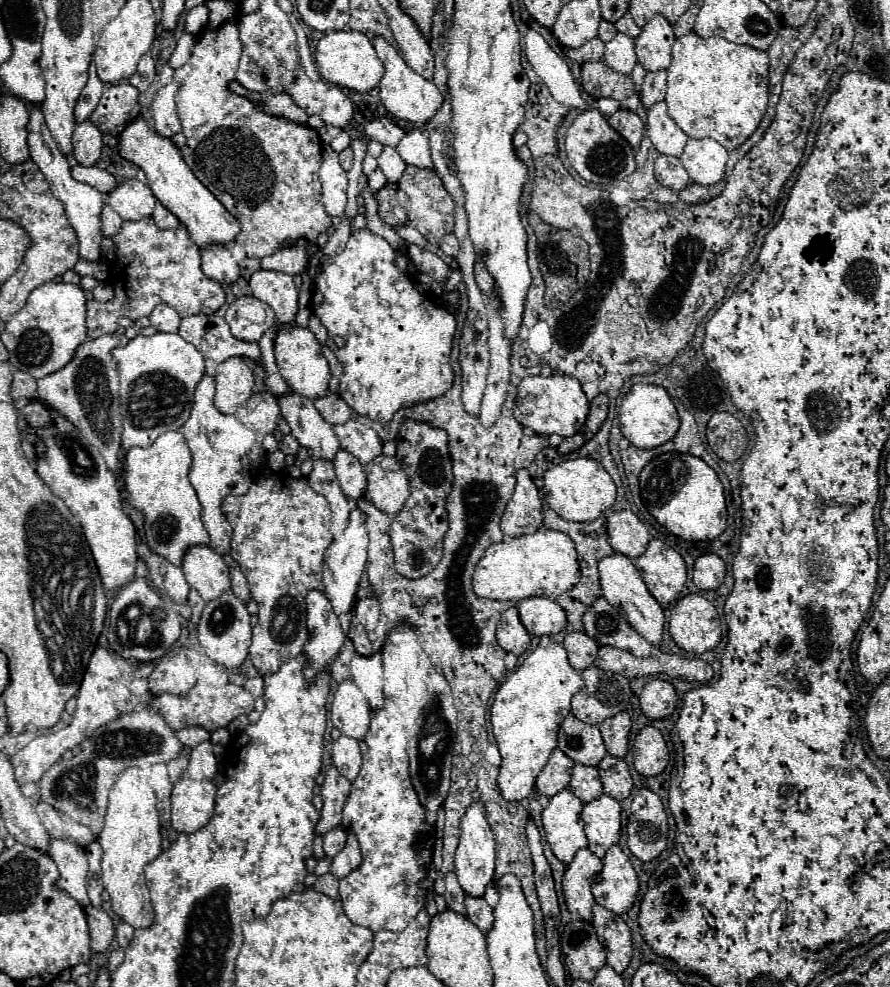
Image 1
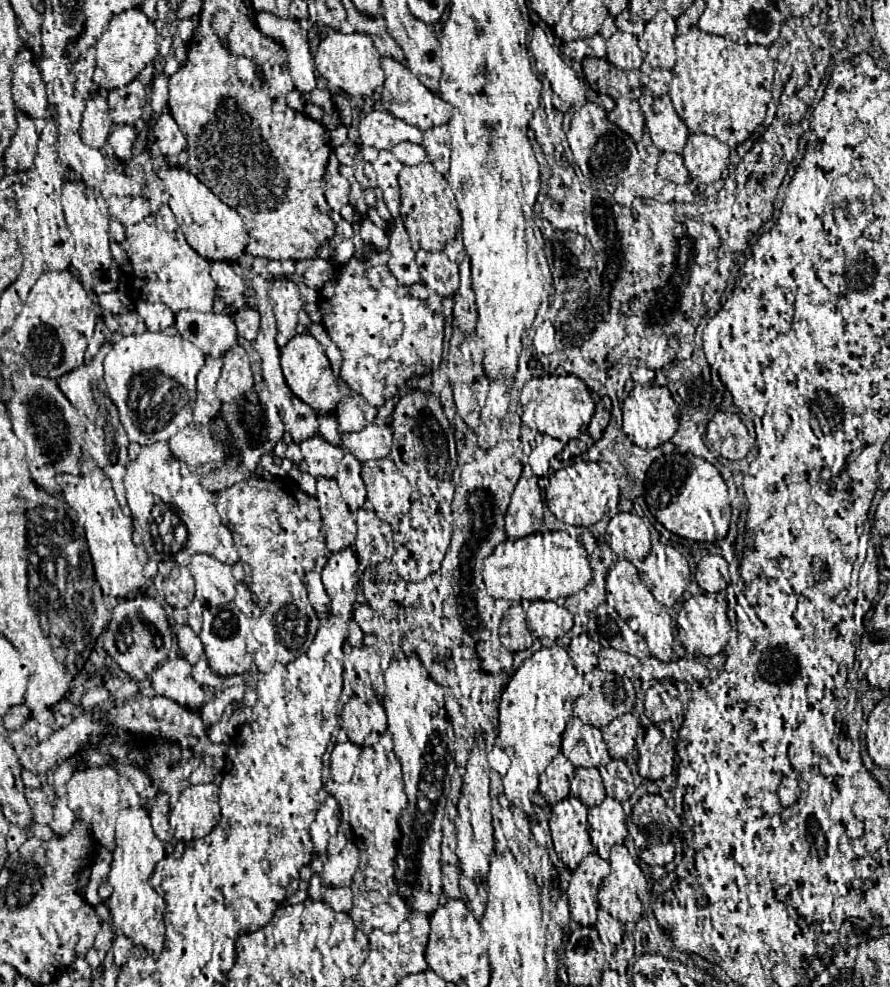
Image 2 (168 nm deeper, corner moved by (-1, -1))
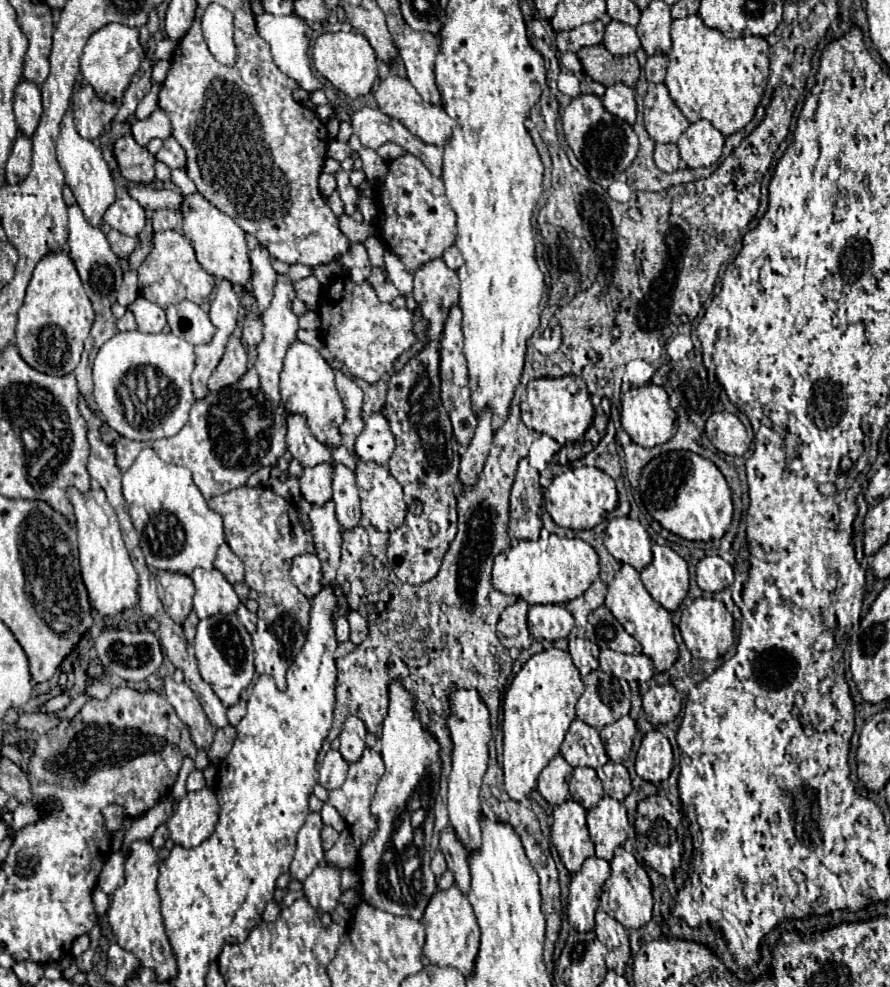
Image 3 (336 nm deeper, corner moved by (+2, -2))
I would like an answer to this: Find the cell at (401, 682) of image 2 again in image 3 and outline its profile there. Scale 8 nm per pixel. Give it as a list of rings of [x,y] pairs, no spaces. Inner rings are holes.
[[[390,680],[388,686],[390,706],[382,724],[382,758],[386,764],[386,772],[378,782],[378,790],[372,798],[372,812],[378,816],[378,832],[376,836],[362,846],[360,850],[360,886],[358,892],[362,900],[372,904],[374,908],[386,910],[396,916],[410,916],[420,920],[424,916],[424,908],[428,900],[436,892],[436,878],[430,870],[432,860],[432,832],[434,832],[434,800],[440,788],[440,744],[436,736],[424,726],[420,714],[416,712],[416,700],[412,692],[408,692],[400,680]]]

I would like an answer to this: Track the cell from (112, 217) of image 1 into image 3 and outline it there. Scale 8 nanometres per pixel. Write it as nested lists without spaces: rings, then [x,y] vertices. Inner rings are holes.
[[[110,230],[106,236],[108,236],[108,242],[110,242],[112,250],[114,250],[120,258],[128,258],[128,254],[130,254],[130,252],[136,248],[136,244],[138,244],[136,238],[124,236],[124,234],[118,232],[118,230]]]

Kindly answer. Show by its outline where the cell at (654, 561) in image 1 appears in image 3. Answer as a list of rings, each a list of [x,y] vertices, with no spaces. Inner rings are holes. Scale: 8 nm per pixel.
[[[653,544],[652,562],[640,572],[644,588],[668,612],[674,612],[689,591],[688,564],[672,548]]]

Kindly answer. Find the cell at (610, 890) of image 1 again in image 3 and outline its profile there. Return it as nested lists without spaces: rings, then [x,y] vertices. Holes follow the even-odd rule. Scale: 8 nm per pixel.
[[[622,846],[616,848],[614,858],[610,862],[612,876],[604,882],[602,894],[600,894],[600,906],[604,912],[608,912],[612,918],[616,918],[626,930],[642,928],[652,918],[652,892],[650,892],[650,878],[646,870],[638,864],[634,854],[626,852]]]

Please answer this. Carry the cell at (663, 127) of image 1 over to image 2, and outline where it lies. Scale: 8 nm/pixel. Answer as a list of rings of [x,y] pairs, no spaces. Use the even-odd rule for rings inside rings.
[[[659,95],[651,103],[651,113],[645,119],[645,127],[649,129],[651,141],[659,151],[681,153],[687,141],[687,127],[675,113],[669,95]]]

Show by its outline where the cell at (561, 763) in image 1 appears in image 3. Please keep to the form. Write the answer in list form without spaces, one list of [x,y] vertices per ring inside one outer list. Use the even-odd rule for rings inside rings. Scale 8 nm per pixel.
[[[556,754],[550,764],[540,772],[540,778],[538,778],[538,792],[542,794],[542,798],[556,806],[556,804],[562,804],[570,798],[568,794],[568,780],[572,776],[574,768],[560,756]]]

